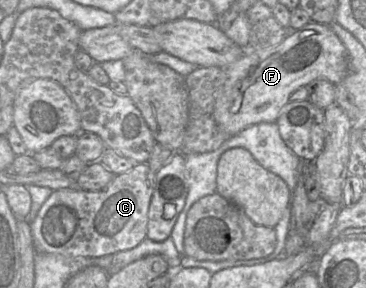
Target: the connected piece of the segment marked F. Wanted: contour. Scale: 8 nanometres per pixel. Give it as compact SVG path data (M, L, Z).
M310 21L308 24L306 24L299 30L289 30L289 35L279 45L262 50L245 51L245 54L242 57L240 57L238 60L236 60L235 62L233 62L232 64L230 64L225 68L225 75L226 75L225 82L215 93L215 102L213 110L214 120L219 127L221 127L231 136L237 135L243 129L254 124L259 124L263 122L267 123L276 122L282 108L288 102L290 102L289 100L290 95L297 89L303 86L307 86L309 83L311 83L316 79L325 79L334 85L342 83L343 79L347 75L347 72L348 72L348 52L344 44L341 42L338 36L332 31L329 25Z

